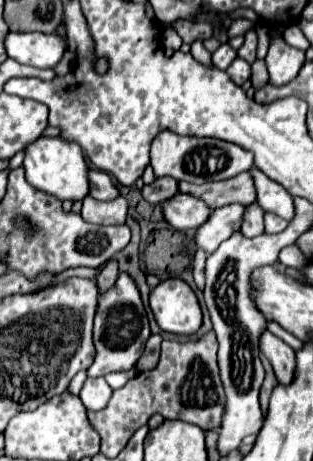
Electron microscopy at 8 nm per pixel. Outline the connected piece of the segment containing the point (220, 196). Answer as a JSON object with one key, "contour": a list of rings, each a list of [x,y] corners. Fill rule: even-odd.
{"contour":[[[241,172],[223,182],[207,182],[201,186],[189,184],[189,182],[179,182],[179,192],[197,196],[209,208],[217,208],[217,206],[231,204],[231,202],[239,202],[245,206],[255,200],[255,186],[253,186],[249,172]]]}

